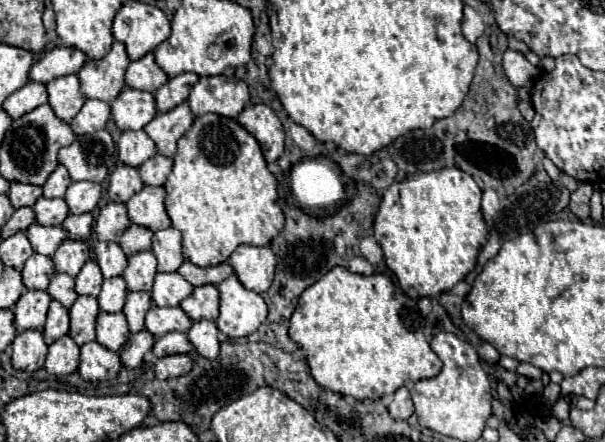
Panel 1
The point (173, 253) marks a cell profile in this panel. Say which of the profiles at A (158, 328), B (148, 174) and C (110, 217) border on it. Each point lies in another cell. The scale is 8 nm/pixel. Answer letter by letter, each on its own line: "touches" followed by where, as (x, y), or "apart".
A: apart
B: apart
C: apart

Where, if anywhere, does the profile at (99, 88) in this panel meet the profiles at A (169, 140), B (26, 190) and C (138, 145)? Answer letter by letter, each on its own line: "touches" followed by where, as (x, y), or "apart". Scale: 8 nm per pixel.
A: apart
B: apart
C: apart

